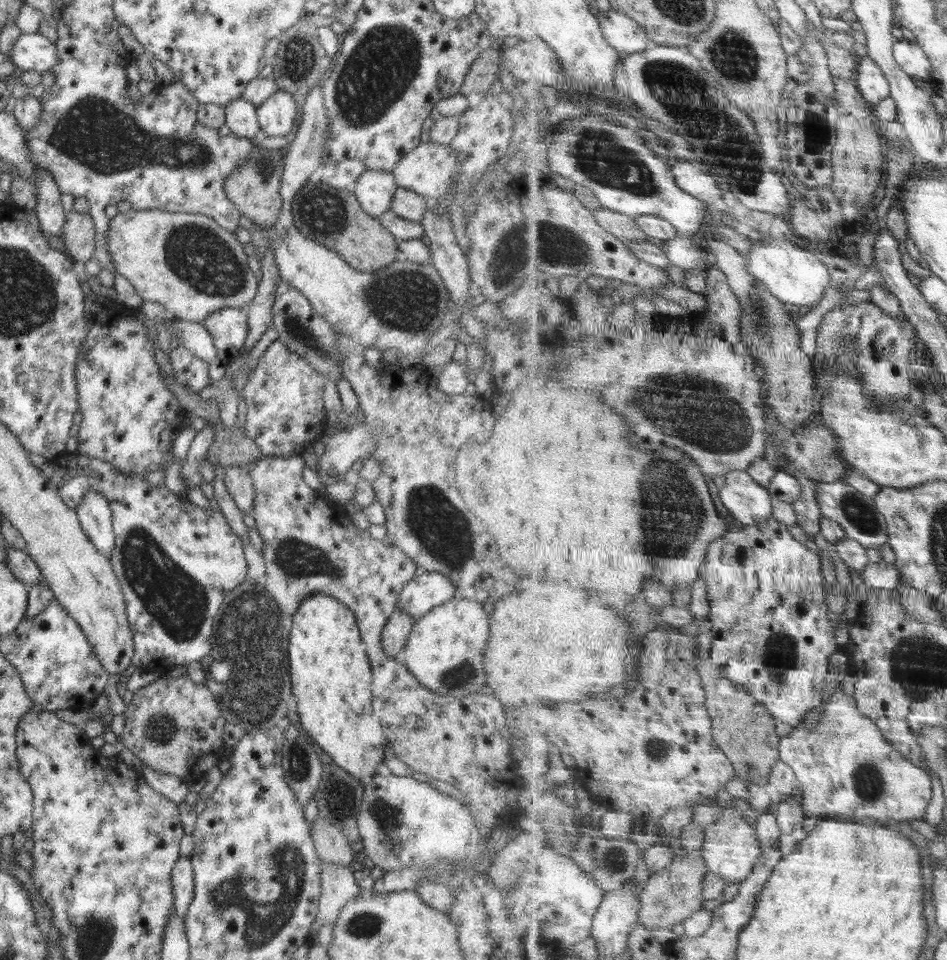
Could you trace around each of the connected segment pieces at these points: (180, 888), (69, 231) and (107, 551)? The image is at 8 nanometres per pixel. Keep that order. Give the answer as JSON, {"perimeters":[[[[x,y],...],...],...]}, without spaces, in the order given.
{"perimeters":[[[[180,855],[171,872],[175,913],[185,920],[194,894],[194,873],[189,857]]],[[[71,210],[65,214],[61,239],[74,262],[95,258],[96,229],[89,213]]],[[[88,488],[76,511],[82,531],[96,546],[96,549],[110,558],[115,548],[115,535],[112,525],[112,511],[102,493]]]]}

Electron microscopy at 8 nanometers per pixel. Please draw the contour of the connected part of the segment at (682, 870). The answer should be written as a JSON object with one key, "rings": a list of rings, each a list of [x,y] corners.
{"rings":[[[703,851],[685,853],[684,857],[677,855],[673,866],[652,874],[641,894],[641,920],[652,931],[655,928],[674,928],[675,924],[683,924],[693,912],[702,909],[705,900],[705,878],[710,872]]]}

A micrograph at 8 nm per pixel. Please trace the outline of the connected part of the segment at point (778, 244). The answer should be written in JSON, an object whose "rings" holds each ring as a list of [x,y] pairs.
{"rings":[[[770,238],[770,242],[758,242],[746,257],[749,273],[766,284],[780,301],[790,304],[793,308],[818,304],[832,282],[829,266],[826,266],[822,259],[788,239]]]}

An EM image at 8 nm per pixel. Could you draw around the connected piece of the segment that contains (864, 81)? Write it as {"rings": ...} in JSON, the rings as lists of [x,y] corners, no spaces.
{"rings":[[[868,56],[860,59],[859,74],[855,81],[860,92],[874,105],[891,96],[889,78],[886,78],[875,58]]]}

